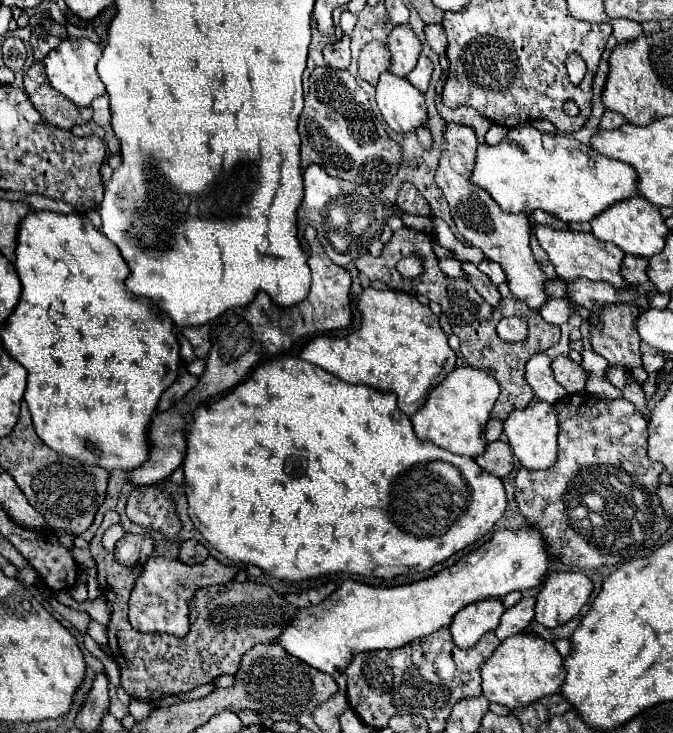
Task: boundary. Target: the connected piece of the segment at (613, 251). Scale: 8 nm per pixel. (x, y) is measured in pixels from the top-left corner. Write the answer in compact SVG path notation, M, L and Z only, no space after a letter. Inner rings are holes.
M534 226L534 236L538 238L540 246L548 254L550 262L556 268L556 274L564 282L574 282L578 278L588 278L588 280L602 280L612 284L614 288L626 288L628 284L622 280L620 264L624 254L620 252L618 246L600 242L592 236L592 232L574 232L574 230L552 230L548 226Z

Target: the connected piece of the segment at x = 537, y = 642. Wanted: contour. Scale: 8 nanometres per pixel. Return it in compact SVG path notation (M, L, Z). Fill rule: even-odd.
M516 634L506 638L506 642L502 642L494 650L494 654L482 664L480 674L482 674L484 696L490 702L504 704L508 708L526 706L542 696L560 692L566 678L564 660L556 652L556 648L550 642L528 634Z

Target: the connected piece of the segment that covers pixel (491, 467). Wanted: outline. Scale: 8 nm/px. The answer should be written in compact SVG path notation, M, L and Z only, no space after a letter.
M492 442L486 446L486 450L474 458L478 462L478 466L482 466L486 472L504 478L512 468L514 468L514 456L512 450L506 442Z

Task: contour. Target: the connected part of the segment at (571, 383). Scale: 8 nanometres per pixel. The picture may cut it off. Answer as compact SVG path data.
M558 356L558 358L552 362L552 370L554 370L556 382L562 384L568 394L584 392L586 380L588 380L590 372L586 372L578 362L570 360L568 356Z

